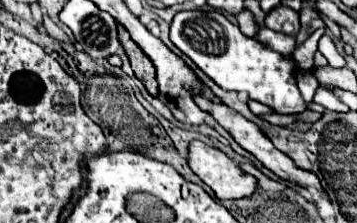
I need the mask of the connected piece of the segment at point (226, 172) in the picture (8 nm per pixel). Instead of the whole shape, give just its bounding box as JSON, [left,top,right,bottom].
[190,141,258,199]

